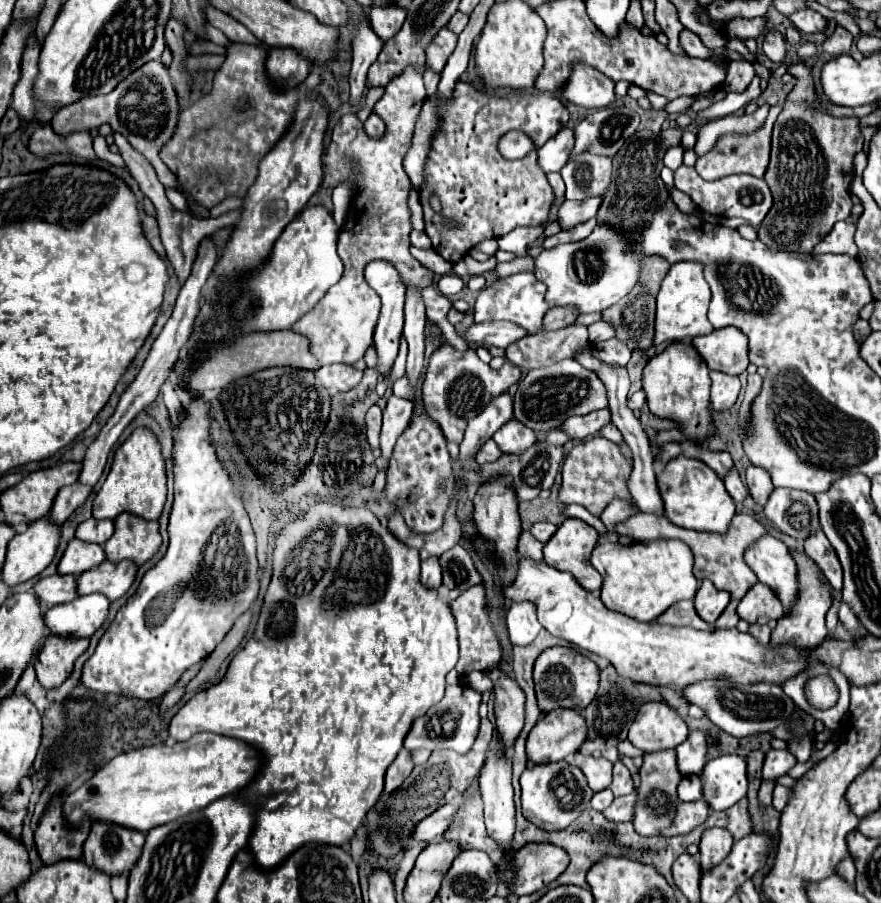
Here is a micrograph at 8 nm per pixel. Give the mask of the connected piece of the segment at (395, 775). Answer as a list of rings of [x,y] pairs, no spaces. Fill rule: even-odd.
[[[405,748],[397,754],[397,758],[395,758],[395,762],[389,766],[389,770],[387,770],[387,774],[385,774],[385,782],[384,782],[384,794],[390,794],[391,792],[395,792],[401,784],[403,784],[403,780],[409,776],[409,772],[413,770],[413,760],[411,760],[411,752],[407,752]]]

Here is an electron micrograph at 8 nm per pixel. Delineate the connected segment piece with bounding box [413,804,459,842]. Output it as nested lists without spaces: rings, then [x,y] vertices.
[[[457,804],[441,806],[439,810],[435,810],[431,816],[427,816],[425,820],[421,820],[417,824],[417,828],[413,832],[413,838],[423,840],[423,842],[435,842],[439,836],[443,836],[449,830],[457,810],[459,810]]]

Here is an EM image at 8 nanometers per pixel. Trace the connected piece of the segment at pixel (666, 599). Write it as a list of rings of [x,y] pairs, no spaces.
[[[681,540],[651,542],[603,542],[593,550],[591,564],[603,576],[601,600],[613,612],[625,614],[639,622],[651,622],[669,606],[695,596],[699,582],[693,574],[693,554]]]

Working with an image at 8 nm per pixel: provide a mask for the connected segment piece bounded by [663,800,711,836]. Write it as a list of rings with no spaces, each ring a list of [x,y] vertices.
[[[705,800],[697,802],[681,802],[677,806],[677,816],[675,822],[669,830],[665,830],[663,836],[679,836],[679,834],[689,834],[695,826],[703,824],[711,812],[711,806]]]

